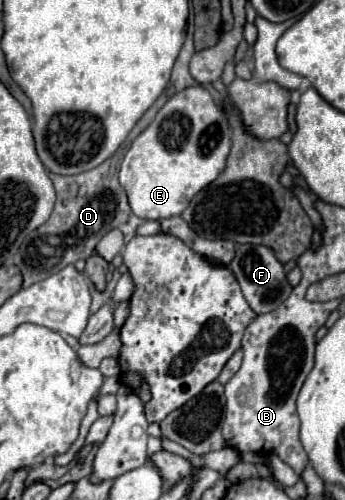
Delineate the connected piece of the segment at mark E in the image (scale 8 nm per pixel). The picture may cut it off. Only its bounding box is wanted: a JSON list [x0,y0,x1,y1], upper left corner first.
[119,85,231,221]

